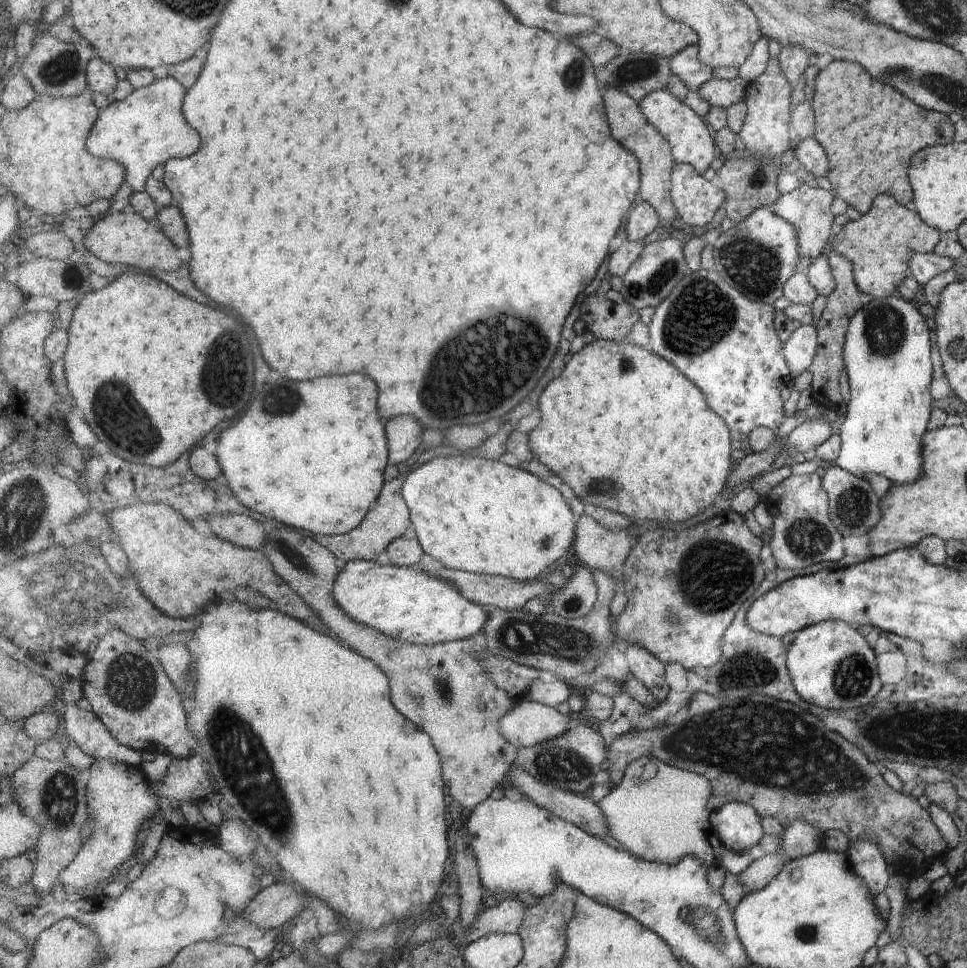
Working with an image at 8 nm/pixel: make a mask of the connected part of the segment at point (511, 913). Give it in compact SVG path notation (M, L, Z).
M509 896L494 907L485 907L471 930L456 939L465 948L464 945L489 934L518 933L525 922L525 910L527 906L523 906L523 902Z

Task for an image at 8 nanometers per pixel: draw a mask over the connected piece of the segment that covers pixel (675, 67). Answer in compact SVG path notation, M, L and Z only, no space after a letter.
M697 46L685 48L672 58L672 70L691 91L698 90L705 82L712 80L712 70L697 59Z

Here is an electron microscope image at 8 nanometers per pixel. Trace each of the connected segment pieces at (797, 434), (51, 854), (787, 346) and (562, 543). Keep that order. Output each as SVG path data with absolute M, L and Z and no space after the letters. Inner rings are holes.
M823 418L806 419L788 434L786 445L789 447L795 446L799 453L803 454L807 450L823 444L832 434L834 433L831 433L831 426Z
M37 756L25 766L21 766L15 772L14 778L13 790L17 804L21 806L25 816L41 824L39 848L32 854L36 872L33 873L30 884L39 896L44 899L49 897L51 900L51 890L59 882L59 874L78 858L84 845L81 840L81 828L90 812L87 785L81 782L79 770L69 762L49 762Z
M801 325L794 329L782 344L782 354L791 377L806 370L815 355L816 329L812 325Z
M466 452L458 456L435 456L407 475L404 498L413 512L418 541L435 564L450 569L507 577L517 582L531 582L553 562L564 562L576 540L577 516L565 504L557 488L528 470L513 468L503 462L472 457Z

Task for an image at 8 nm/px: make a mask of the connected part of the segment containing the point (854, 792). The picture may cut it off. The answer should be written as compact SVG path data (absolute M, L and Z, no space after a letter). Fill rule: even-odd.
M708 692L695 693L688 705L686 718L679 724L667 724L650 731L635 730L619 736L609 749L611 760L607 771L612 785L619 786L631 762L643 756L655 756L663 762L697 772L703 778L709 778L709 782L713 782L713 798L709 798L709 806L713 806L713 809L709 812L719 809L726 802L735 801L751 806L760 817L776 818L782 827L791 824L793 820L801 820L822 833L827 830L839 830L849 841L873 842L881 850L881 856L886 861L890 875L899 872L899 864L893 862L905 860L911 862L913 866L920 865L917 862L917 854L921 856L921 862L932 856L934 859L943 859L949 848L931 822L927 810L921 808L915 798L889 788L876 764L869 762L854 744L849 746L845 744L849 742L843 740L839 734L827 730L815 716L807 714L805 710L789 702L779 702L767 696L723 700L715 698ZM908 846L915 846L917 854L905 848Z

